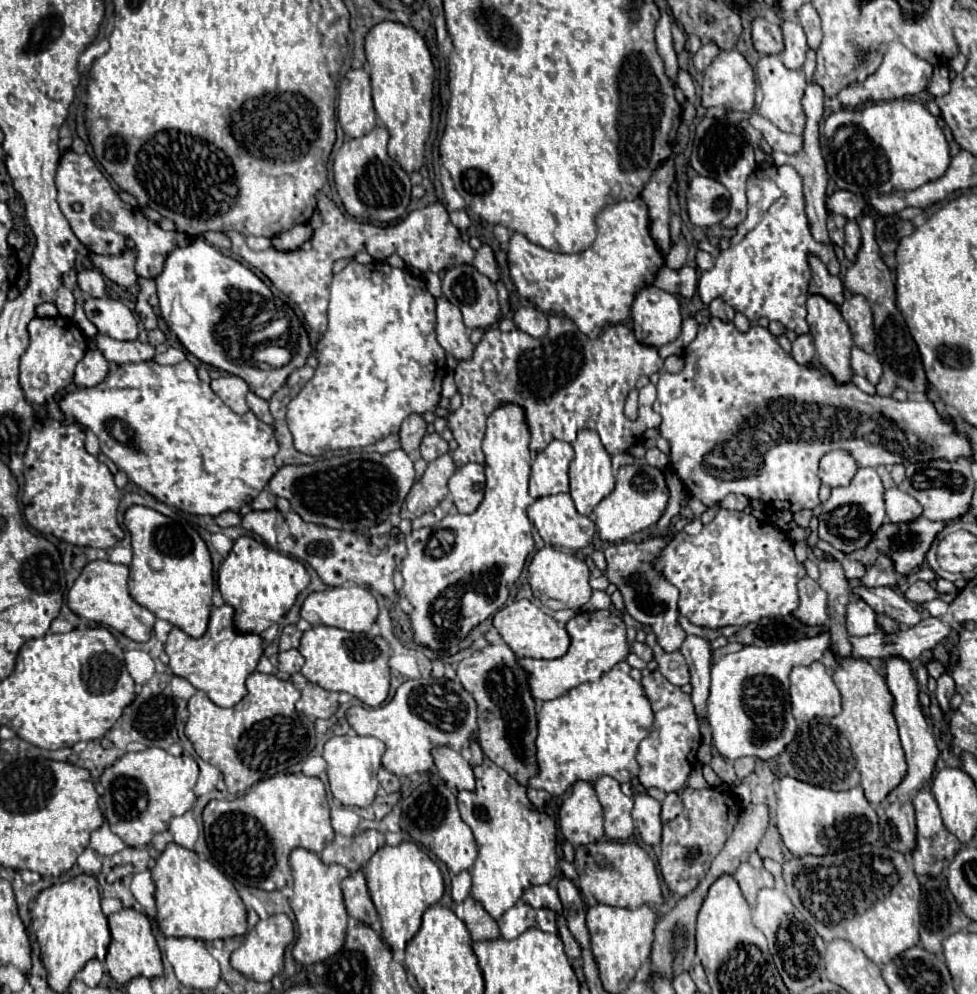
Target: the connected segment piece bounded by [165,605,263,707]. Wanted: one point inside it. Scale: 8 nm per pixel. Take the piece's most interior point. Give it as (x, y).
(218, 663)

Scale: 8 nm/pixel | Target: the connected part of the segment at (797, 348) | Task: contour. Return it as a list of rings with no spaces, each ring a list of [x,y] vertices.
[[[811,333],[797,335],[797,339],[793,341],[791,355],[793,355],[793,359],[795,359],[797,363],[801,363],[801,365],[809,365],[811,357],[815,355],[815,347],[813,347],[813,337],[811,337]]]

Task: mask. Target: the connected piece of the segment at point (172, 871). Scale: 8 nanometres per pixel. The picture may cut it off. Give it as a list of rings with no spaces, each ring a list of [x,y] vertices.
[[[169,843],[165,847],[165,851],[159,855],[151,873],[153,873],[153,881],[157,885],[157,891],[155,891],[157,923],[159,923],[159,929],[167,937],[193,937],[193,939],[201,939],[201,941],[215,941],[215,939],[243,935],[247,931],[247,909],[245,909],[245,903],[239,897],[237,889],[213,863],[199,859],[199,855],[195,851],[185,849],[177,843]]]

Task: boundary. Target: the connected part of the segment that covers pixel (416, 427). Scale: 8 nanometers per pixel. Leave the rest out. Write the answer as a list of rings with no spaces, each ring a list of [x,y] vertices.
[[[411,413],[403,425],[401,425],[401,447],[407,451],[407,453],[415,453],[419,449],[419,443],[421,443],[421,437],[425,435],[427,431],[427,421],[423,419],[421,413]]]

